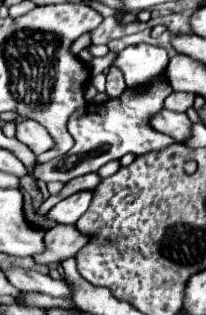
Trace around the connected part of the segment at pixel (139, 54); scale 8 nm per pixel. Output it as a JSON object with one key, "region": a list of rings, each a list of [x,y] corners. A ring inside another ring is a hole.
{"region":[[[137,44],[137,46],[127,46],[123,52],[119,52],[117,58],[113,60],[113,66],[121,68],[127,86],[135,88],[163,74],[163,68],[167,68],[167,60],[169,54],[165,48]]]}

